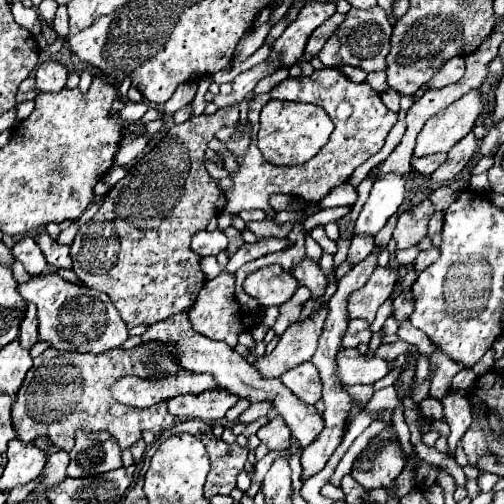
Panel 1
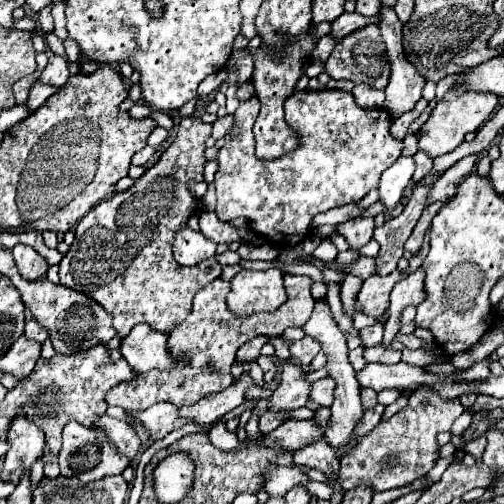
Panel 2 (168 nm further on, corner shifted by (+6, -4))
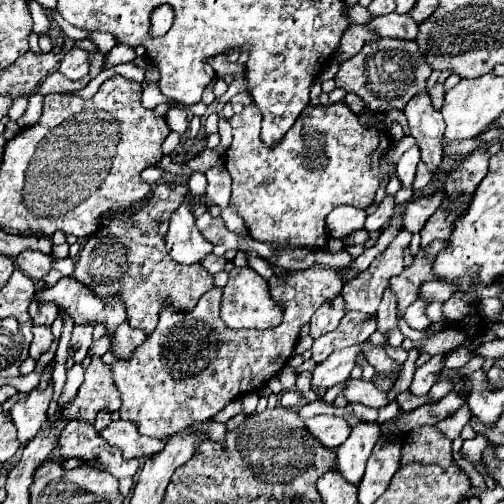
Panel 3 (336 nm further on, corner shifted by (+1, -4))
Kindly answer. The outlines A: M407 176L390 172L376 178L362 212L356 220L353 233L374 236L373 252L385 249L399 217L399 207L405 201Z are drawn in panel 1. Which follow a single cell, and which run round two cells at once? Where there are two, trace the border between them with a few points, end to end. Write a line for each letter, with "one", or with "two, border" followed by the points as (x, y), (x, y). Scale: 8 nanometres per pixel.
A: two, border (397, 212), (385, 224), (373, 235)

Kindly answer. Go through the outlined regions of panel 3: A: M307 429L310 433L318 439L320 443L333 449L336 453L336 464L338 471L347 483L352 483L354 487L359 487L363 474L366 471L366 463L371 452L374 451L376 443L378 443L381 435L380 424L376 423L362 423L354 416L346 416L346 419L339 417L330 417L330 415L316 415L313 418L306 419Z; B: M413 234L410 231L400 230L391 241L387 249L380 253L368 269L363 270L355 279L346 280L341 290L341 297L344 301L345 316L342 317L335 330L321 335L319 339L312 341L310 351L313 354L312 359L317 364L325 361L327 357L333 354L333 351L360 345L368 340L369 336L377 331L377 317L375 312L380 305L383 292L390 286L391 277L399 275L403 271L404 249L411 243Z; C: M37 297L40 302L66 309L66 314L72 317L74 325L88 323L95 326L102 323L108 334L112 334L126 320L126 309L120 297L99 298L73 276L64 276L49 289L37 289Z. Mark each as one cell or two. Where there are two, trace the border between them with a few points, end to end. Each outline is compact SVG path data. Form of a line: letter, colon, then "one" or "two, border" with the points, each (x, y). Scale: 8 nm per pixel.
A: two, border (346, 419), (350, 425), (350, 432), (333, 449)
B: two, border (346, 311), (354, 309), (365, 314), (374, 315)
C: one

